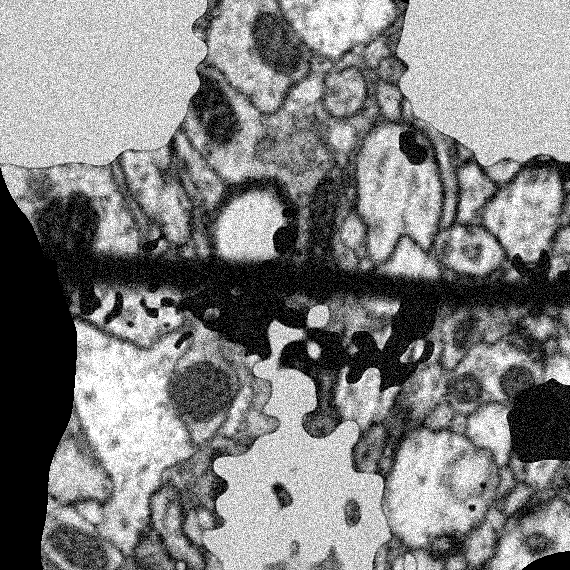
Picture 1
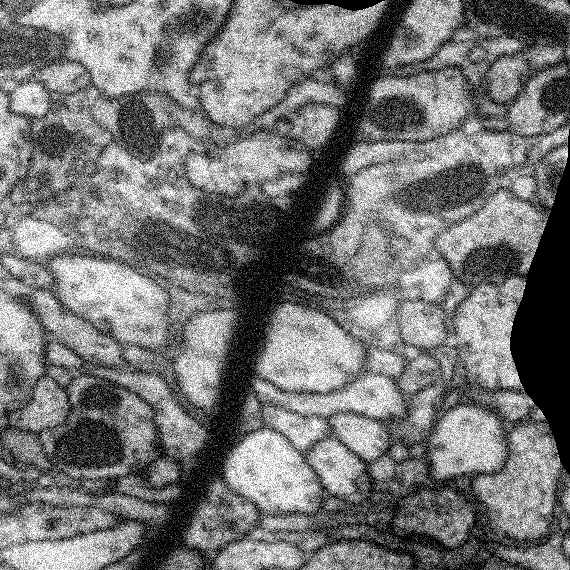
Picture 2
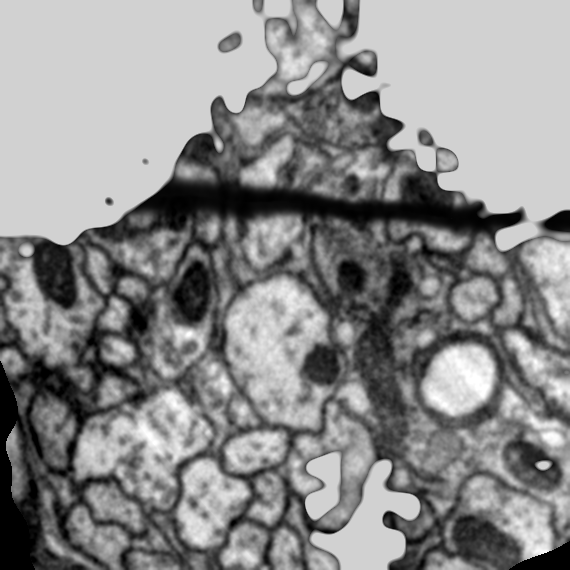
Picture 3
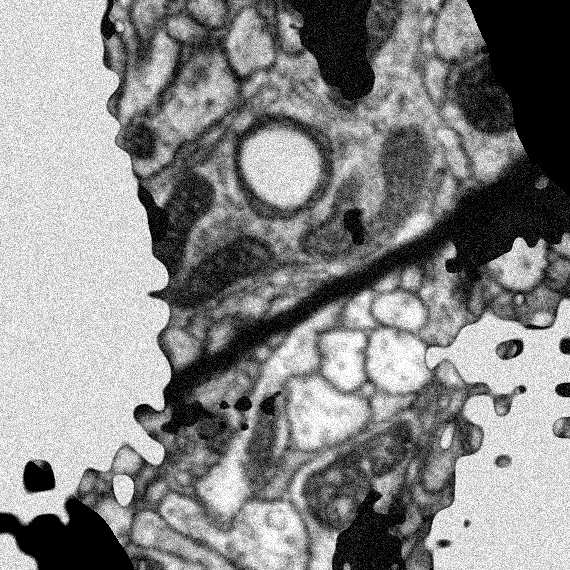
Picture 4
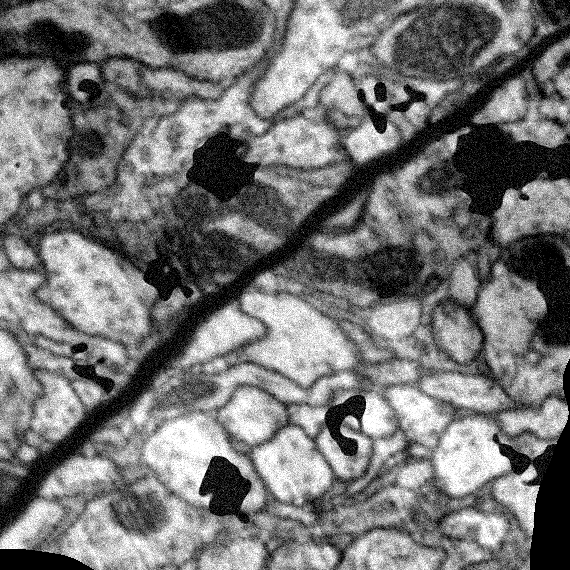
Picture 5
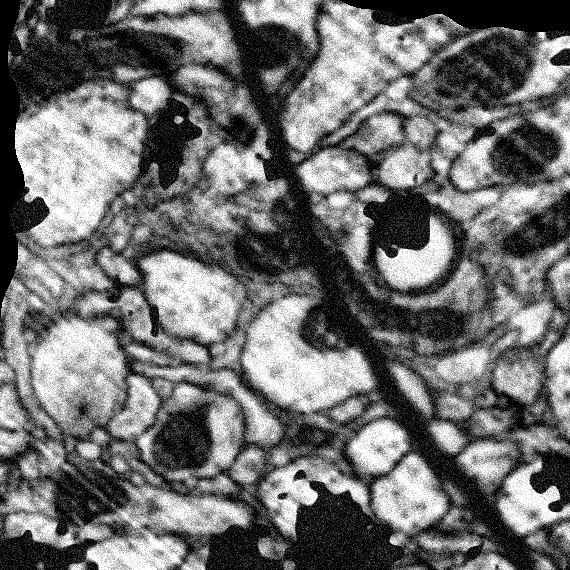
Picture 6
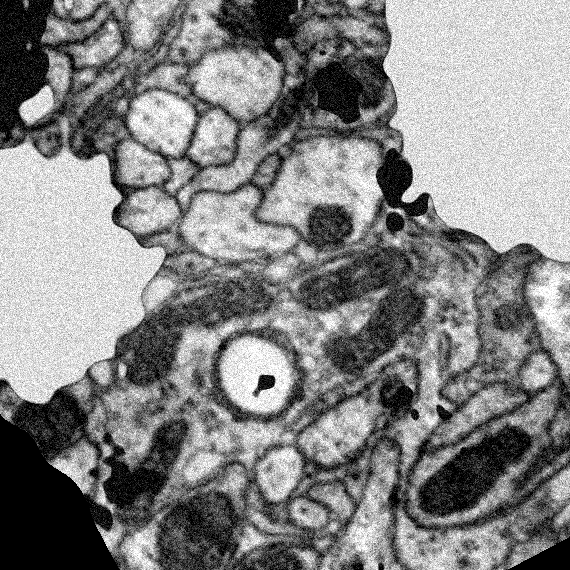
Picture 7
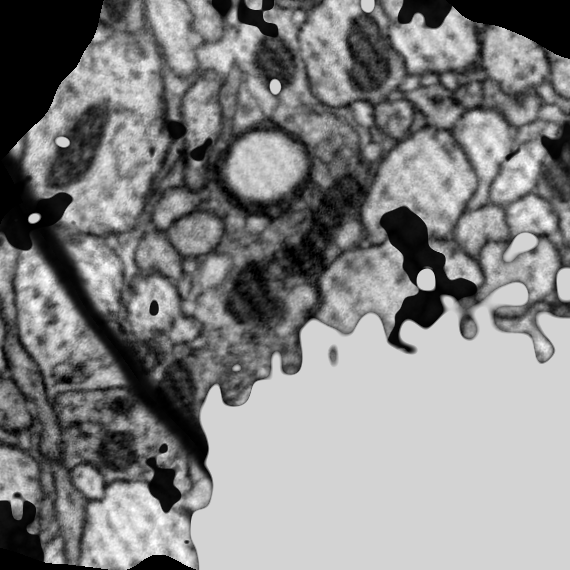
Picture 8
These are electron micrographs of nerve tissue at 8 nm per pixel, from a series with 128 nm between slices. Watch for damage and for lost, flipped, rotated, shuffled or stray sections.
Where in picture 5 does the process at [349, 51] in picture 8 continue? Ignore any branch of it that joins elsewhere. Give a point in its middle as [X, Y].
[531, 206]

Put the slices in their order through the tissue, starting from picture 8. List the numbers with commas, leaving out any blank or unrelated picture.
8, 3, 1, 2, 6, 5, 7, 4

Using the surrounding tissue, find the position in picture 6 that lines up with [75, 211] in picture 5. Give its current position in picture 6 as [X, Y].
[161, 215]

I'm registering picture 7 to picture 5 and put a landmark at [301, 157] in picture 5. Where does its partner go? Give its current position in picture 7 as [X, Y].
[340, 408]

